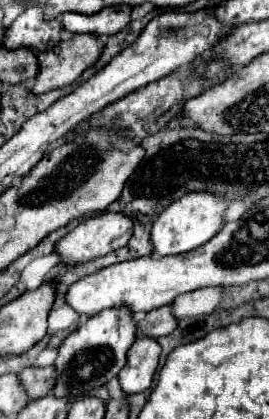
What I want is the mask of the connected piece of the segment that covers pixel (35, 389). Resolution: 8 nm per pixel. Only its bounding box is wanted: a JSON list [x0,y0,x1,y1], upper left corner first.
[19,367,55,399]

